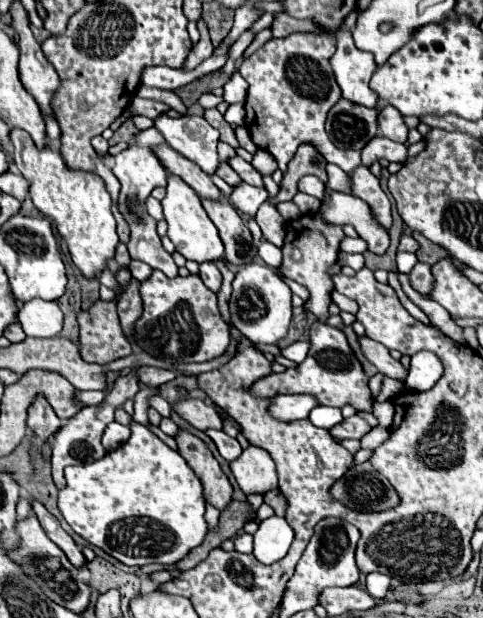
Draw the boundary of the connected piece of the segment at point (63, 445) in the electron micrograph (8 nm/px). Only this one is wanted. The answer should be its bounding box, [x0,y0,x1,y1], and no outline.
[52,371,140,489]

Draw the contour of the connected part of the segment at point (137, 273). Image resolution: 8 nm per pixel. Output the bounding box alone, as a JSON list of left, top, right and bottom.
[129,259,153,282]

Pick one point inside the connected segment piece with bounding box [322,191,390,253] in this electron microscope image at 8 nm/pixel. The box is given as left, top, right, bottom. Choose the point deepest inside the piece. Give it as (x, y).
(344, 209)

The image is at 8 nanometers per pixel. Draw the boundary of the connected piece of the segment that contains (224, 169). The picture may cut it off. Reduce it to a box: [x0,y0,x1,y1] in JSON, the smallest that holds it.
[218,163,240,185]

